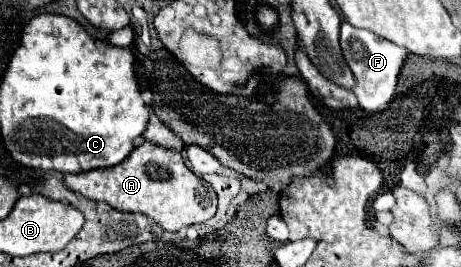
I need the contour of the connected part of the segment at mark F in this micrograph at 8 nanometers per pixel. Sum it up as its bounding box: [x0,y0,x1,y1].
[340,22,408,112]

